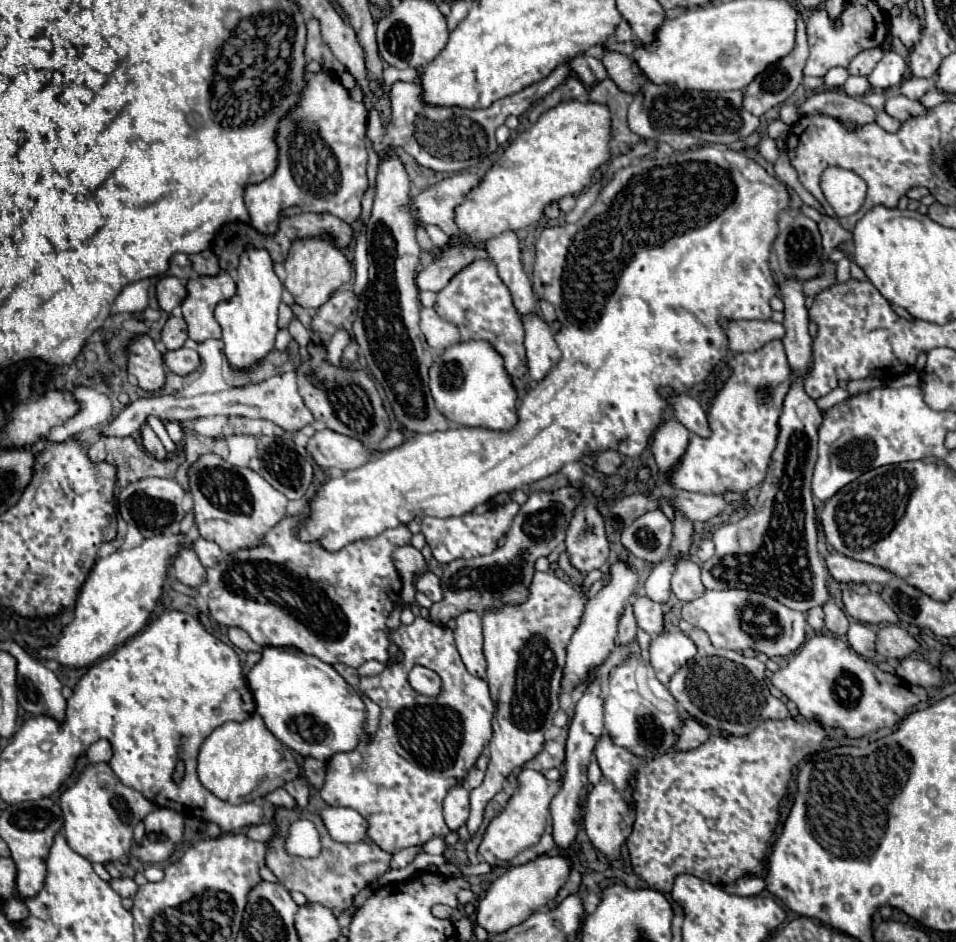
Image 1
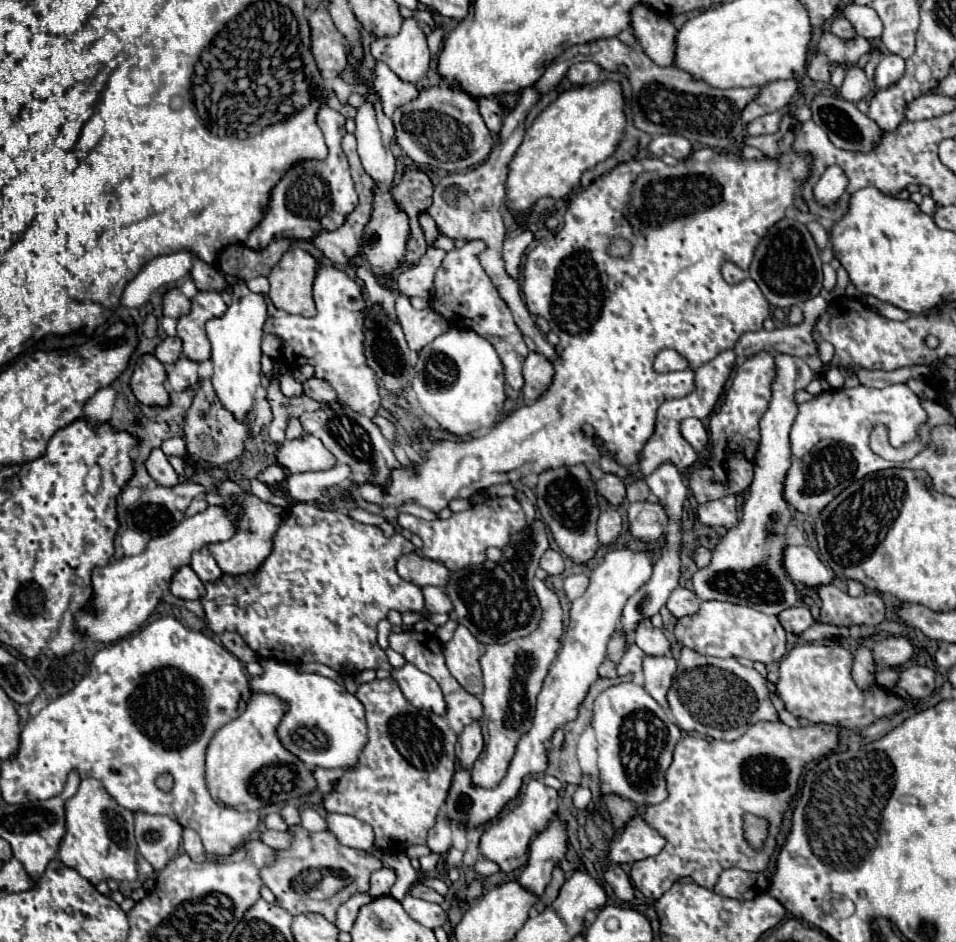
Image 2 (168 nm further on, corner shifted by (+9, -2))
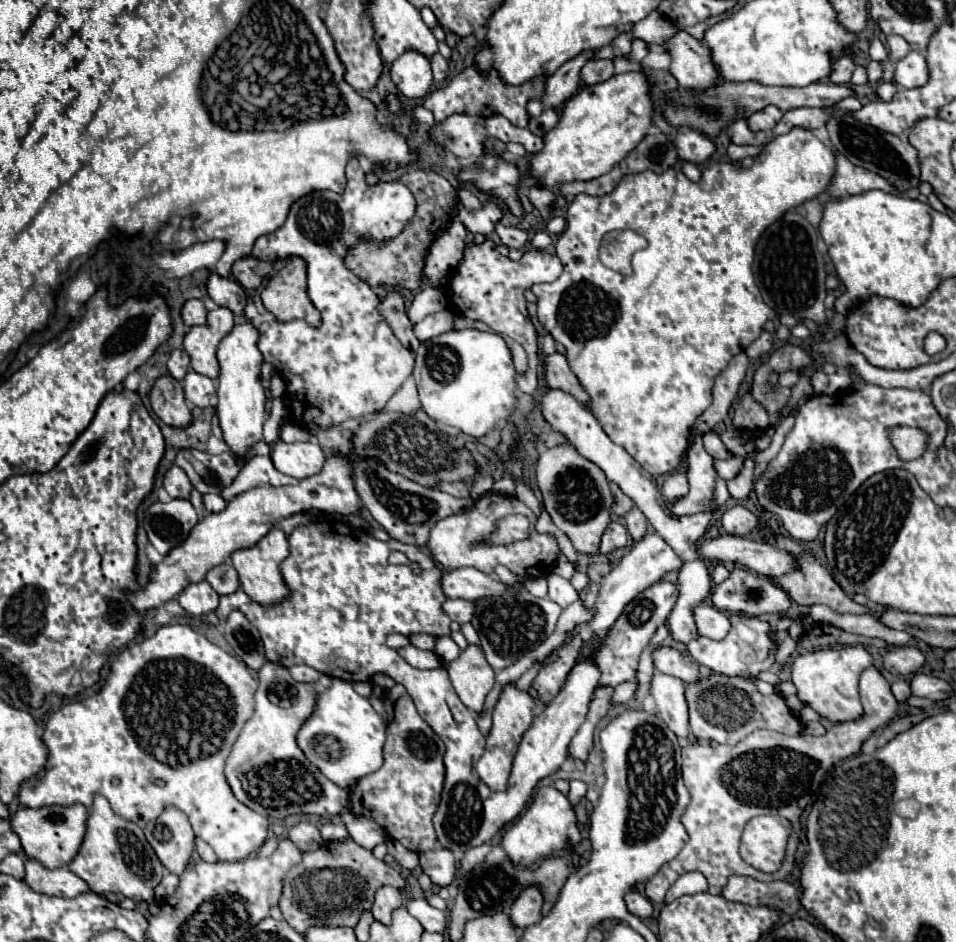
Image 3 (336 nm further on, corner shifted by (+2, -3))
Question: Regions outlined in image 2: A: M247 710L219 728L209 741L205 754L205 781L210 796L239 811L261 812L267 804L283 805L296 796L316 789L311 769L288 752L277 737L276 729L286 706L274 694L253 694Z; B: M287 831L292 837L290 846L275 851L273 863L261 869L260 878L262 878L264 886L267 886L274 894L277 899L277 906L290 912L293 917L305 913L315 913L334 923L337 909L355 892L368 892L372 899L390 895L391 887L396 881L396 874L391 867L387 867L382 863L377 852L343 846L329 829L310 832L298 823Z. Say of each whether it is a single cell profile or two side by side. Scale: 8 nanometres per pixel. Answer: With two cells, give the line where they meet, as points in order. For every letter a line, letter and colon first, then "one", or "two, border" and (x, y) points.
A: one
B: two, border (383, 866), (379, 867), (370, 876), (368, 891)

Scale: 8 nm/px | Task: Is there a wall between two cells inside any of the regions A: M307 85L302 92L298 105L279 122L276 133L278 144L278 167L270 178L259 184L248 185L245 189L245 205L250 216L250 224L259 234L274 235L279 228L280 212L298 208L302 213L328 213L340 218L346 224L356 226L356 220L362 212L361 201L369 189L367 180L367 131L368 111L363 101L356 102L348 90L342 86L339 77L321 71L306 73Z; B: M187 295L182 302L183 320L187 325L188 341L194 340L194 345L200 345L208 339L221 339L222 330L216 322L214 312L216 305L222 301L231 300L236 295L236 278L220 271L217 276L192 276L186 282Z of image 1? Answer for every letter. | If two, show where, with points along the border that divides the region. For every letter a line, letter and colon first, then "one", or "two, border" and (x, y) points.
A: one
B: one

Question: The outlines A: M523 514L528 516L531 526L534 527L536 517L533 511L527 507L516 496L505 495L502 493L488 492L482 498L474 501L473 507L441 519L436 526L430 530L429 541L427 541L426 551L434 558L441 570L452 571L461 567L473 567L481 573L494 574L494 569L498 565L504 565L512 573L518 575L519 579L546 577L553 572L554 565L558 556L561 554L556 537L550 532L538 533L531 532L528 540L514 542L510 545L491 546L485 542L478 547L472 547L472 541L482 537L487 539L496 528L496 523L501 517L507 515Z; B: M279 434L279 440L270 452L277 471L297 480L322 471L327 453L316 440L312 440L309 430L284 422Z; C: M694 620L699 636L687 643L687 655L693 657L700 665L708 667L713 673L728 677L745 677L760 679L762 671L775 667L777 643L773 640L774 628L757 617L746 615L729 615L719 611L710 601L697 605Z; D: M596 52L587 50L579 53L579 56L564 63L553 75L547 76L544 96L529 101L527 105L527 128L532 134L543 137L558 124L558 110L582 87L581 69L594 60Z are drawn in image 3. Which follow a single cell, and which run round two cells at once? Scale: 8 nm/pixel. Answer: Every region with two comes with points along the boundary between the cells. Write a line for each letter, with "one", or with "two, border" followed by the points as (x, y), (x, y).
A: one
B: two, border (279, 440), (281, 439), (288, 443), (311, 440)
C: two, border (729, 615), (730, 628), (722, 638), (716, 640), (699, 636)
D: two, border (558, 109), (552, 107), (544, 108), (535, 116), (529, 116)

